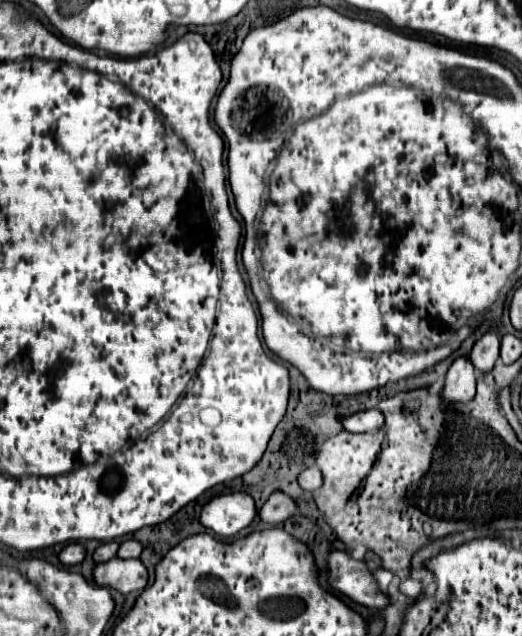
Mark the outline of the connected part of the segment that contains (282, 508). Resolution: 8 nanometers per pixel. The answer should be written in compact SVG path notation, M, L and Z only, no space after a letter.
M273 493L269 497L269 501L263 505L263 509L259 511L259 519L263 523L269 523L269 525L277 525L277 523L283 523L285 519L289 519L291 515L295 513L295 503L289 495L285 493Z

